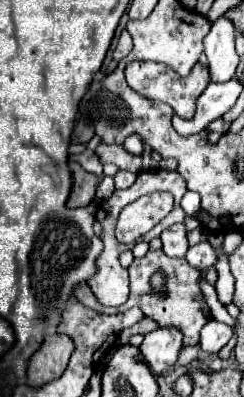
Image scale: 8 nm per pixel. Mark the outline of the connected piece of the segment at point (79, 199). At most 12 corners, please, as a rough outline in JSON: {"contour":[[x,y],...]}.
{"contour":[[71,161],[73,189],[67,205],[85,207],[101,179]]}

